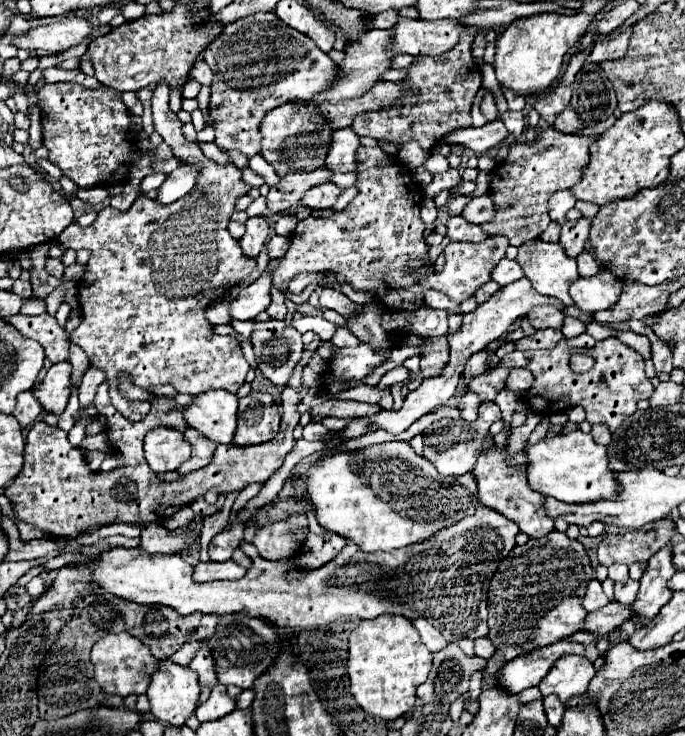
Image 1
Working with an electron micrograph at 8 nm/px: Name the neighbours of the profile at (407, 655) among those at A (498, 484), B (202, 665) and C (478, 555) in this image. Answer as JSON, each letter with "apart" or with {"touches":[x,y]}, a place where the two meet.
{"A":"apart","B":"apart","C":{"touches":[387,613]}}

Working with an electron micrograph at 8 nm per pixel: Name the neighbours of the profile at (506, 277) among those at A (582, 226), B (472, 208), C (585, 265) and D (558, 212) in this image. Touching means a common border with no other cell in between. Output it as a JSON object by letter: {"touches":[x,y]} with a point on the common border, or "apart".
{"A":"apart","B":"apart","C":"apart","D":"apart"}

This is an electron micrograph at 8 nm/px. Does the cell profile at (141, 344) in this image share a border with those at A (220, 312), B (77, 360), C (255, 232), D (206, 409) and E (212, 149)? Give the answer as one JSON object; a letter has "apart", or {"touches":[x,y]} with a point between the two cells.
{"A":{"touches":[208,308]},"B":{"touches":[83,350]},"C":{"touches":[244,251]},"D":{"touches":[215,389]},"E":{"touches":[208,157]}}

